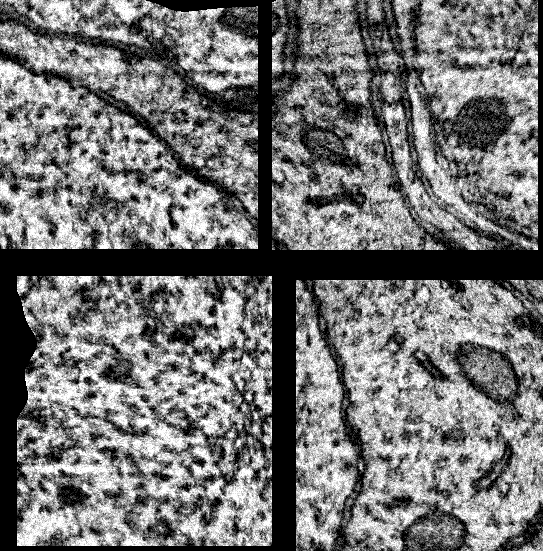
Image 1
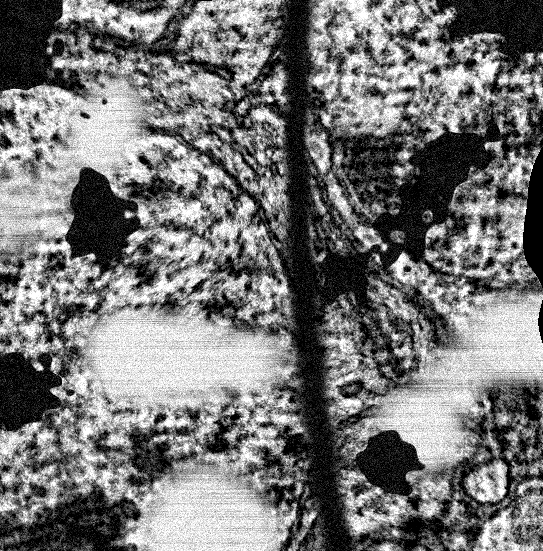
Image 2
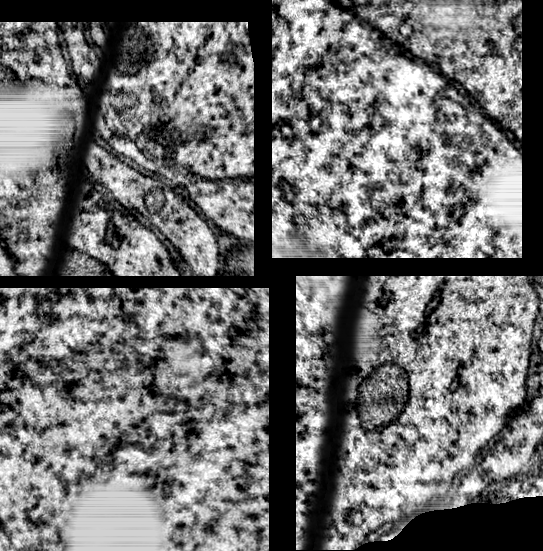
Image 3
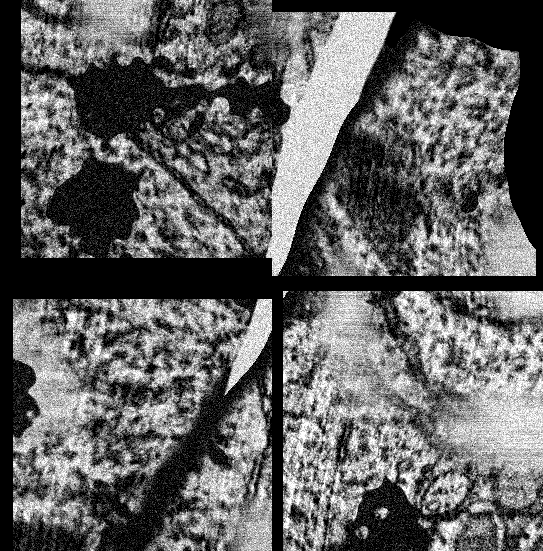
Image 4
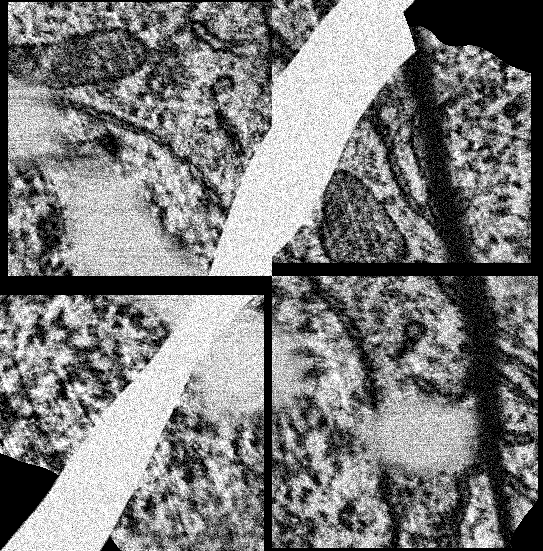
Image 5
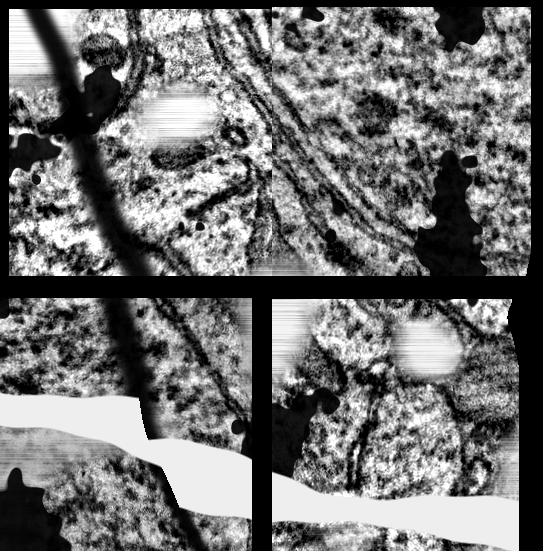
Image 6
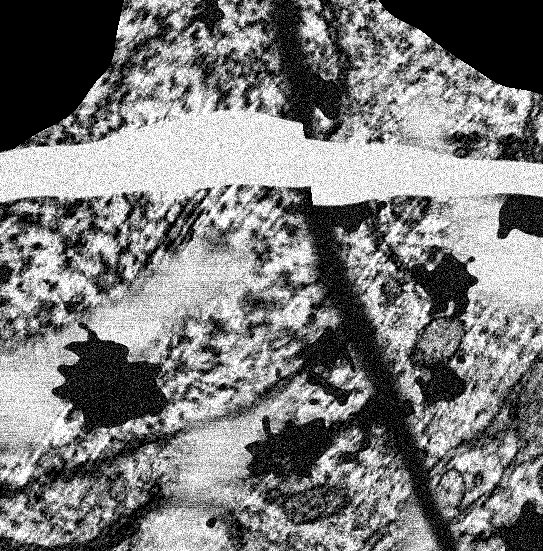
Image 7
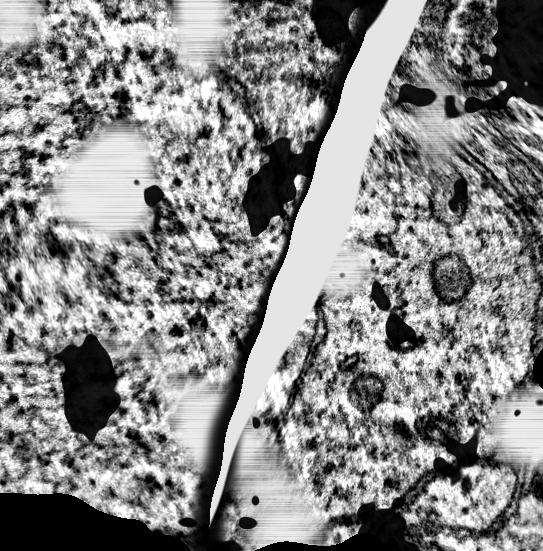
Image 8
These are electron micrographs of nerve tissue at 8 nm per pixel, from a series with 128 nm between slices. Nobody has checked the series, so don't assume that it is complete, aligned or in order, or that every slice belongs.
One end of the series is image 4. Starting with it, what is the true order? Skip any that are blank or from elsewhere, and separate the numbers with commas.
4, 2, 5, 6, 3, 1, 8, 7

